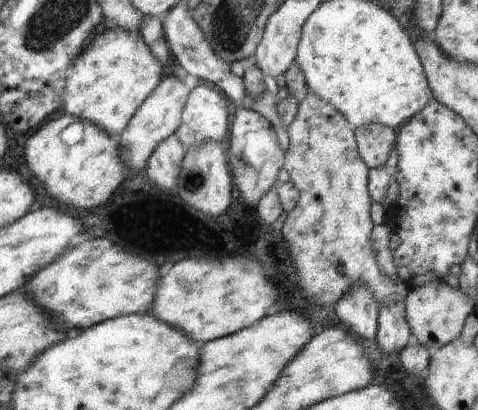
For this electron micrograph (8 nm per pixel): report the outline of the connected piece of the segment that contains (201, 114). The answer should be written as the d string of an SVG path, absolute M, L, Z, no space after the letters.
M201 82L190 91L175 133L186 150L202 146L204 141L223 143L232 112L230 102L220 91Z

